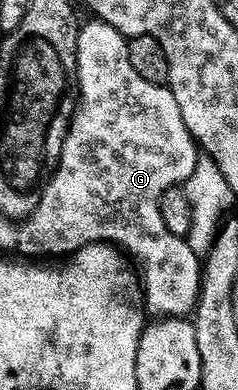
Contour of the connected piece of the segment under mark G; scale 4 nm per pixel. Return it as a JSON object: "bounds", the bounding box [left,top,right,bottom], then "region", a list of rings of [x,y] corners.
{"bounds":[17,18,203,318],"region":[[[89,18],[86,24],[84,21],[77,29],[77,95],[77,109],[73,112],[73,121],[69,124],[69,133],[65,135],[65,145],[61,151],[57,169],[45,181],[35,210],[31,210],[27,221],[18,227],[22,227],[17,232],[17,248],[21,251],[18,253],[25,258],[59,258],[64,254],[78,252],[85,244],[96,242],[112,242],[114,245],[124,246],[126,249],[129,247],[130,250],[128,249],[128,251],[134,257],[137,255],[145,266],[145,272],[143,268],[143,303],[146,309],[150,313],[157,312],[153,314],[164,314],[169,318],[188,317],[194,311],[197,303],[203,266],[199,261],[198,253],[194,252],[188,241],[179,236],[172,236],[167,230],[167,226],[163,224],[161,217],[163,194],[167,190],[184,185],[185,179],[195,170],[199,159],[199,145],[187,130],[187,126],[183,122],[183,114],[179,114],[179,102],[175,102],[175,94],[165,84],[147,82],[147,78],[143,78],[137,73],[135,66],[131,66],[128,39],[122,32],[115,30],[115,26],[96,18]]]}

